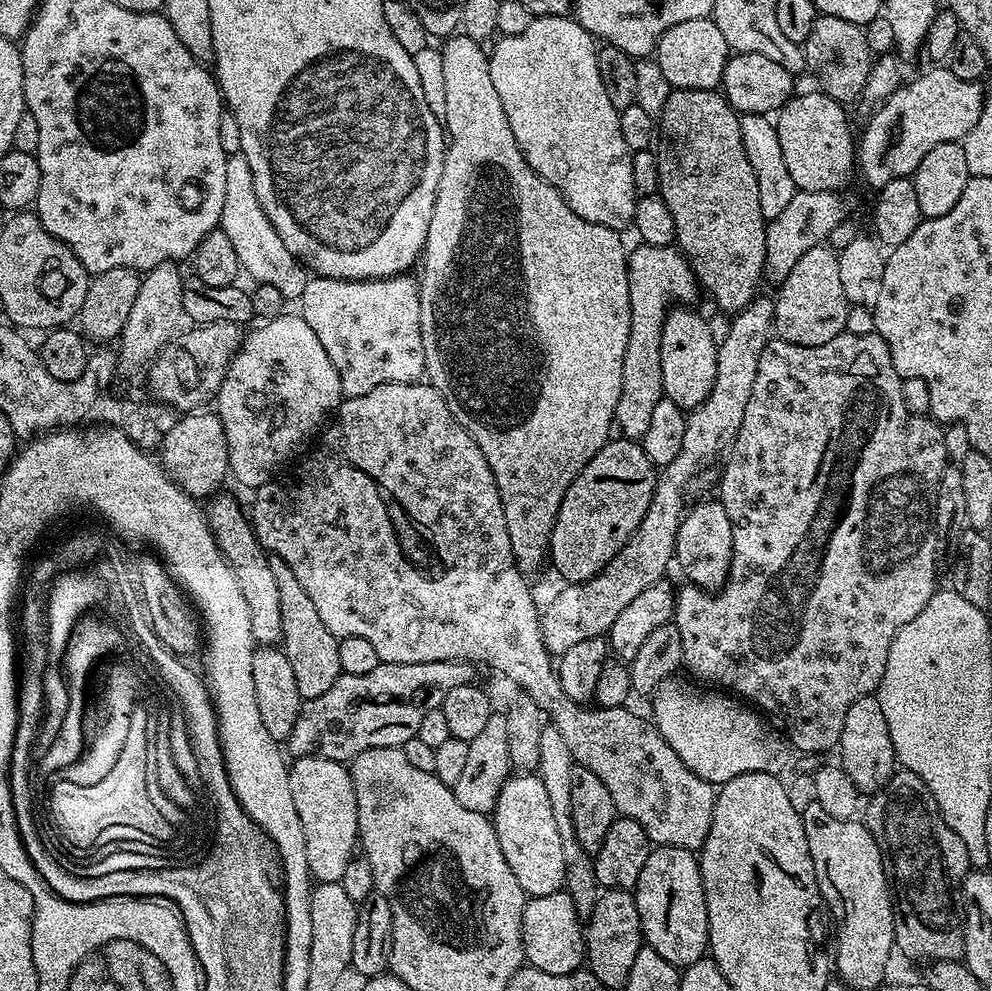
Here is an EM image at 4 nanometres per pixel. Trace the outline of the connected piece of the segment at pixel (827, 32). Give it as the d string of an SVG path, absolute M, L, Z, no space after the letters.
M823 14L817 15L814 26L810 30L810 34L804 40L802 45L804 50L804 62L807 71L816 75L819 91L825 92L830 98L834 98L839 104L851 105L851 100L860 100L864 95L864 87L868 81L868 75L874 63L874 55L872 56L872 48L868 45L868 36L863 27L854 22L846 22L846 18L834 18Z

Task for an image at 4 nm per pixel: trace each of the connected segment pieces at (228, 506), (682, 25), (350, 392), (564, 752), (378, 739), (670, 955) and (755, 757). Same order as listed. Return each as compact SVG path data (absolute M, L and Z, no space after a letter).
M213 495L206 504L206 515L216 536L216 545L234 570L234 578L238 578L242 598L246 598L253 641L260 646L279 645L282 638L282 609L278 603L278 585L270 570L269 553L265 552L257 540L249 513L240 509L240 504L234 497L224 495Z
M694 18L690 22L678 22L678 26L670 26L670 30L662 34L656 44L654 59L658 66L662 66L662 74L672 89L716 90L721 87L729 55L726 38L722 38L722 30L718 30L714 21L711 18Z
M313 275L302 290L298 307L298 315L318 334L322 350L330 354L345 397L361 396L383 384L414 384L425 375L420 285L415 275L387 280L335 280Z
M551 722L545 723L541 730L539 739L539 759L535 775L540 777L542 786L546 786L546 794L550 798L550 806L554 813L554 822L557 823L558 835L561 837L562 854L565 855L566 878L564 879L564 890L571 896L575 908L581 917L586 918L592 912L596 899L600 893L597 882L595 859L591 853L578 842L574 834L572 818L572 779L577 770L575 758L566 747L562 739L561 731L557 730Z
M463 660L446 662L422 662L421 664L380 664L370 674L341 674L318 698L305 700L300 705L298 722L287 738L286 748L293 757L321 756L341 762L351 761L353 756L362 754L368 748L399 748L418 734L422 718L430 710L439 708L441 702L454 690L454 686L471 684L477 679L477 665Z
M653 847L646 858L646 866L642 866L642 874L638 874L634 895L640 931L647 947L658 950L666 962L681 970L705 959L708 952L706 894L700 861L693 849Z
M680 679L666 680L656 689L654 699L651 701L651 703L653 702L652 712L656 715L654 723L662 734L662 738L672 747L674 754L678 754L678 758L682 758L682 762L686 762L686 766L691 772L698 774L698 778L708 781L713 786L725 784L730 778L738 778L738 774L747 772L783 773L783 768L788 764L789 745L786 743L785 737L759 711L753 710L743 703L740 703L741 705L732 704L733 697L731 695L721 694L716 690L699 692L695 688L695 686L697 687L695 683L687 684L686 681Z

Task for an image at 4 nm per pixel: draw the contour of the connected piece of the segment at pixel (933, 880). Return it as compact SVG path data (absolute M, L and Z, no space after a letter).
M907 770L893 772L891 778L888 780L887 786L880 789L869 800L872 801L869 802L864 816L862 815L862 820L863 823L867 824L870 834L878 842L880 853L884 855L884 871L888 873L888 883L894 901L895 947L898 949L899 955L901 952L902 955L909 956L912 960L924 960L923 962L931 962L933 960L960 960L964 954L964 918L960 902L960 891L962 890L962 882L970 870L966 846L962 846L962 838L958 838L958 834L954 834L954 830L950 830L950 826L946 826L946 822L938 810L938 802L934 802L934 794L930 794L926 782L922 782L922 778L918 778L918 774Z

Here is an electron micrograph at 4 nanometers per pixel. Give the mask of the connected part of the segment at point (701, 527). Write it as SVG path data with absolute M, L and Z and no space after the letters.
M719 499L704 500L687 509L676 535L675 563L684 571L684 580L705 590L719 590L728 580L732 565L732 523Z

